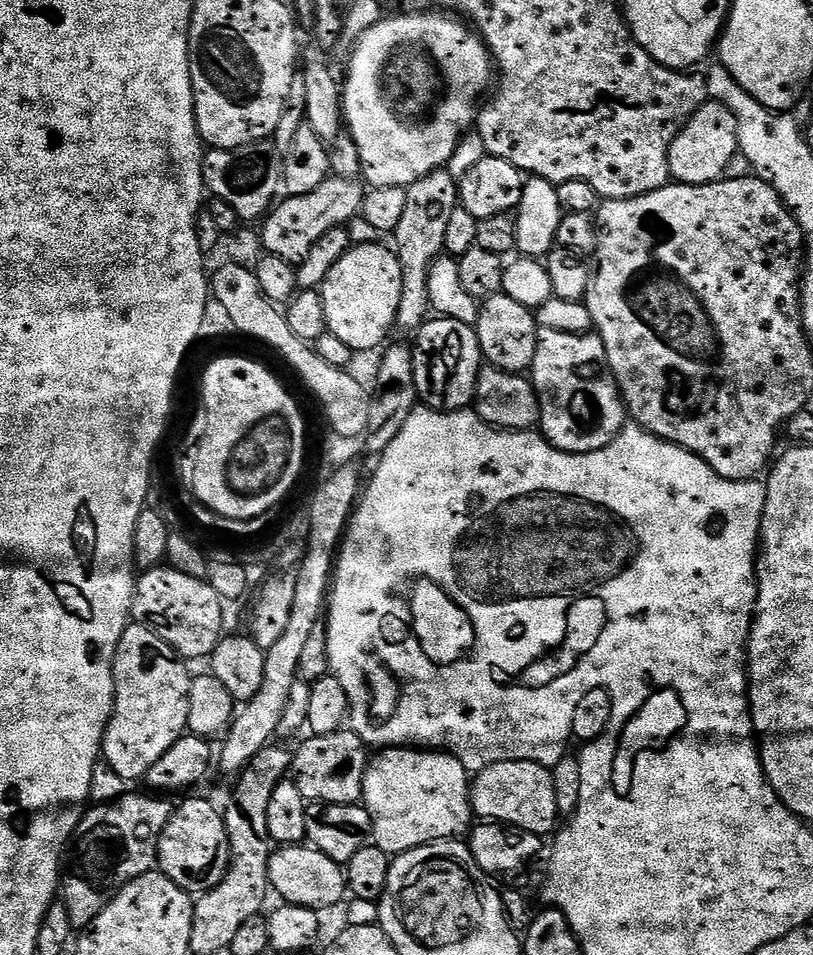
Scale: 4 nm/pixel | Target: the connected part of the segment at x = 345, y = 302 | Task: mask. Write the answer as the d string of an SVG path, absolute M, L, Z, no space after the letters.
M379 242L349 248L345 256L338 258L334 270L326 274L326 282L318 290L326 306L329 332L346 342L356 354L379 349L396 328L398 302L402 298L402 266L395 251L383 246Z

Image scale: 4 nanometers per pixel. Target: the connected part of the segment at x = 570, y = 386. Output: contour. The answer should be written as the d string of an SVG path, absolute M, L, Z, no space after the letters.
M540 328L530 379L540 403L539 431L558 450L602 450L624 429L624 397L606 371L607 367L608 359L600 335L562 334L562 330Z

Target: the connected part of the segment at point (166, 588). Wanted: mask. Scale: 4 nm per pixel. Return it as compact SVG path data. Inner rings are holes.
M171 566L150 568L139 573L132 599L131 619L137 624L155 628L160 637L185 661L211 657L225 635L225 601L207 580L190 578Z

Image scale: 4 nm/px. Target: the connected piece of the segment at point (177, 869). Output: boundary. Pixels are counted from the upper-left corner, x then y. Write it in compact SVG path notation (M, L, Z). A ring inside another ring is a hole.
M184 800L175 805L157 848L159 871L182 890L203 894L214 890L228 869L228 835L221 809L208 800Z

